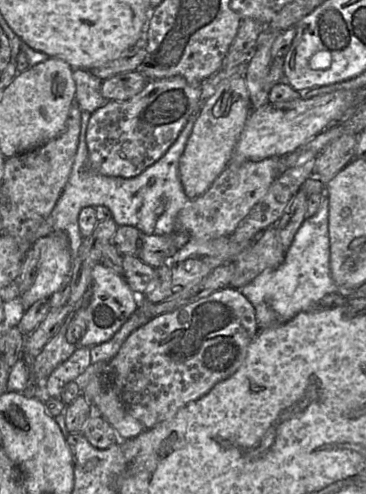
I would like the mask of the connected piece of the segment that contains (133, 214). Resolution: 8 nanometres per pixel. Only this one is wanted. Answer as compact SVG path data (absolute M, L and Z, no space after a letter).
M197 110L188 119L184 129L167 152L141 174L132 178L105 176L91 169L86 145L86 131L91 114L82 111L81 131L71 174L51 214L53 230L63 232L68 239L72 260L77 255L83 240L78 219L81 210L85 207L105 206L111 210L113 219L118 226L133 226L146 235L163 231L169 235L178 230L178 213L190 201L184 193L179 178L179 160L199 116L199 111Z

